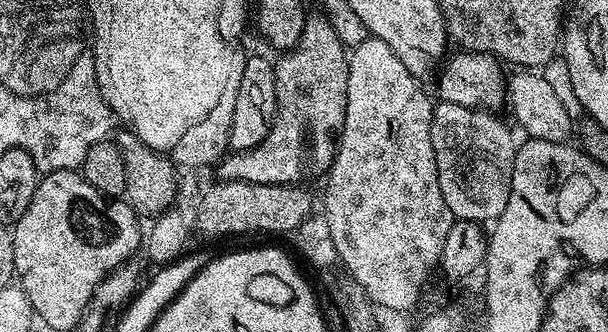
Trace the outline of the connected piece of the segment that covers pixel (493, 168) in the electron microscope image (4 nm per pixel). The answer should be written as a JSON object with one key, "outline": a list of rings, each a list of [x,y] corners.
{"outline":[[[442,102],[436,103],[431,109],[431,141],[433,154],[437,158],[437,178],[441,182],[445,206],[449,206],[456,220],[494,222],[501,210],[505,210],[505,202],[509,202],[517,140],[511,137],[510,130],[495,116],[498,115],[487,110]]]}

